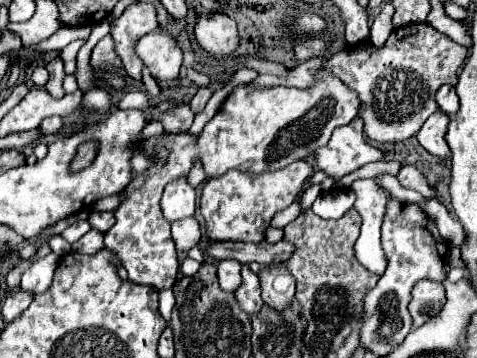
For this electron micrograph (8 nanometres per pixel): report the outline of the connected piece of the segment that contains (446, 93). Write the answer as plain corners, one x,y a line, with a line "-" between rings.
445,84
439,88
439,92
435,94
435,100
437,100
437,106
441,112
445,112
447,116
455,116
457,110
459,110
459,98
455,94
455,88

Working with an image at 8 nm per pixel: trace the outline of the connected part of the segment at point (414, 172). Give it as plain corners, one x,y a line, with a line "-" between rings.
403,166
403,168
399,170
399,174
397,174
397,180
401,182
401,186
411,188
411,190
417,190
417,192
419,192
423,198
427,198
427,200
435,198
435,192
433,192
433,188
429,186
427,178
425,178
415,166

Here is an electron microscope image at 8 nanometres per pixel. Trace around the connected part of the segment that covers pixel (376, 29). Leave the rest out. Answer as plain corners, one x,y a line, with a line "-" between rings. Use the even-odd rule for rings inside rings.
385,2
379,16
373,20
373,26
371,26
371,38
369,40
375,48
381,48
385,44
385,40
389,38
389,34
393,32
391,18
393,18
393,4

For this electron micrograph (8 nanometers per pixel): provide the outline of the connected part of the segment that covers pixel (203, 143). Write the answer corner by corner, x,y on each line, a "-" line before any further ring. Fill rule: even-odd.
331,52
323,54
323,66
317,70
315,84
307,90
287,86
257,90
241,84
233,88
199,138
191,134
163,134
145,140
145,148
135,152
131,158
135,178
125,188
125,200
115,210
117,222
105,234
105,248
121,260
131,282
147,284
157,290
171,288
175,284
179,260
169,232
169,222
161,218
159,200
165,184
181,174
189,174
195,158
201,158
209,178
217,178
229,168
249,170
255,174
285,168
291,162
309,158
317,148
329,142
329,136
337,126
345,126
359,116
361,100
357,92
347,88
325,68
331,56

